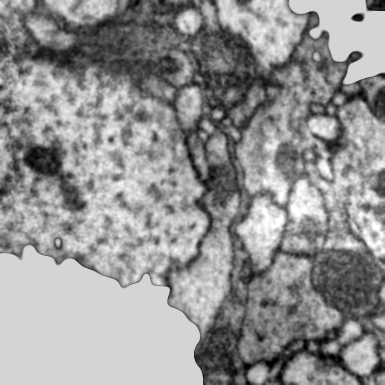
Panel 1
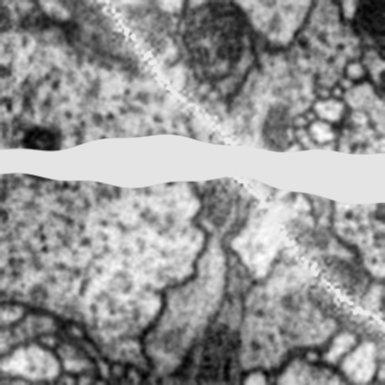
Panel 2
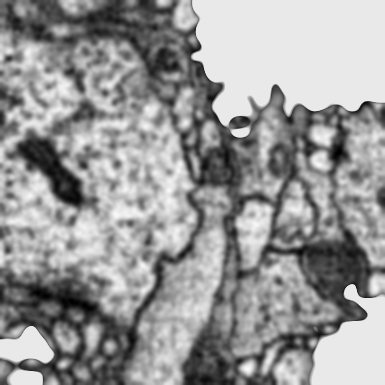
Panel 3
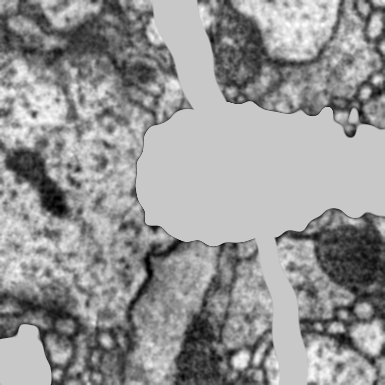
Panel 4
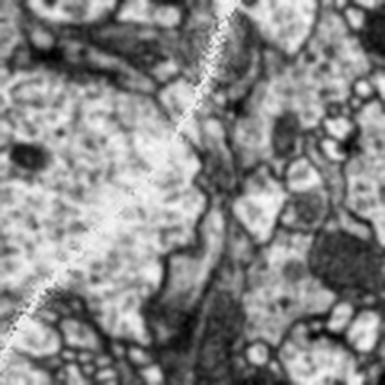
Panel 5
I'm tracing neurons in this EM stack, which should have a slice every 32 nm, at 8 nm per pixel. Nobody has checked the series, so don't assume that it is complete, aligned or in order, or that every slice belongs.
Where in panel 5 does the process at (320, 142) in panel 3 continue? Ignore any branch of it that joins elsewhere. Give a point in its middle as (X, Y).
(341, 127)

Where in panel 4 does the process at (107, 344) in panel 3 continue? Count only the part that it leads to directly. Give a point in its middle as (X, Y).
(106, 339)

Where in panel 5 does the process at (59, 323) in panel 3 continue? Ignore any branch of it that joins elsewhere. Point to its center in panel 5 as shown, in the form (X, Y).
(79, 335)

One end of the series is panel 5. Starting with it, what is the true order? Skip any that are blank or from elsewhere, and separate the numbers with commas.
5, 2, 1, 4, 3

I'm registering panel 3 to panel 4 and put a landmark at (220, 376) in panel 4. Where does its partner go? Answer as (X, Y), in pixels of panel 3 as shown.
(229, 383)

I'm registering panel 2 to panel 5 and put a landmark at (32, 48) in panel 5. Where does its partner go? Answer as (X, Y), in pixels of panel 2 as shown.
(45, 17)

